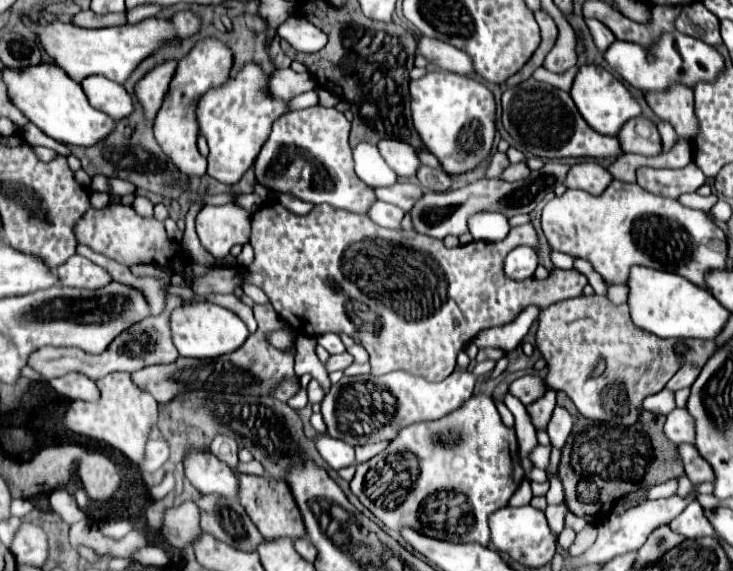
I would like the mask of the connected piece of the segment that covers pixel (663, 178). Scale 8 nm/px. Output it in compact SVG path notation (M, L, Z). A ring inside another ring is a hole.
M689 163L683 169L651 169L651 167L637 169L637 183L643 189L671 199L677 199L683 193L697 191L705 181L707 179L703 171L695 163Z

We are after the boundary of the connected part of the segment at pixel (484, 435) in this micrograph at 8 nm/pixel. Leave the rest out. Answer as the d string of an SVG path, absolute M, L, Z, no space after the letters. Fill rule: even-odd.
M481 393L465 401L459 409L451 411L443 419L415 423L399 431L383 453L357 465L351 491L379 521L395 531L401 527L413 527L415 531L429 537L453 543L479 543L487 547L487 517L507 505L509 497L515 493L521 481L523 469L517 461L515 429L503 425L493 399Z

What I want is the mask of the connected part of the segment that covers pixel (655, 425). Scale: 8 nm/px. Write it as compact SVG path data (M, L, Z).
M563 391L557 392L557 405L564 407L575 417L573 431L563 447L563 459L557 467L557 475L563 483L565 501L571 513L591 523L601 523L609 517L617 499L625 493L637 491L643 485L663 483L683 473L683 465L679 465L679 457L675 457L677 445L671 445L671 441L667 441L663 433L665 417L645 411L637 425L623 427L591 421L579 415L575 405Z

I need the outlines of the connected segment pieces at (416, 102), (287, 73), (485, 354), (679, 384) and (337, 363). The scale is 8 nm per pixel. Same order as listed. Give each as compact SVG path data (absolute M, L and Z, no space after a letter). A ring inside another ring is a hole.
M429 71L409 83L413 125L447 175L461 175L487 161L495 139L495 99L493 93L473 77L451 71Z
M291 67L289 69L273 69L269 73L269 93L271 97L279 97L281 101L289 101L291 97L311 91L317 83L309 73L295 73Z
M481 347L479 353L477 353L477 361L485 361L485 359L501 359L505 357L507 351L505 349L499 349L499 347Z
M685 363L673 377L671 381L667 383L669 389L677 391L677 389L683 389L683 387L691 387L695 383L695 379L699 377L699 367L697 365L691 365L691 363Z
M347 351L341 353L341 355L331 355L331 359L329 359L329 363L327 363L327 371L343 371L343 369L347 369L351 363L353 363L353 357L351 357Z

